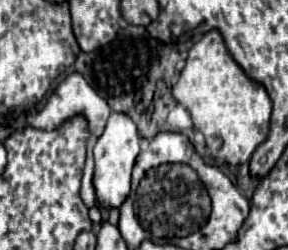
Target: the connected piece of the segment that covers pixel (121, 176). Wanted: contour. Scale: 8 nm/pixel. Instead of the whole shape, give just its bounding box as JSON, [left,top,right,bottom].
[94,113,140,207]

